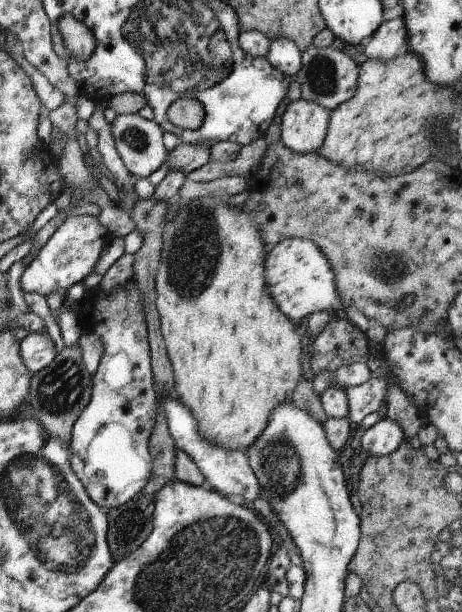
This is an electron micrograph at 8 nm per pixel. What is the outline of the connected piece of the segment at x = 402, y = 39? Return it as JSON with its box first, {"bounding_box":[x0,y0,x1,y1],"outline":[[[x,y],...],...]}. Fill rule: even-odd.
{"bounding_box":[364,16,408,62],"outline":[[[400,16],[394,20],[386,20],[373,35],[370,43],[364,46],[364,54],[368,59],[388,62],[394,60],[396,56],[407,54],[408,49],[408,30],[404,16]]]}

